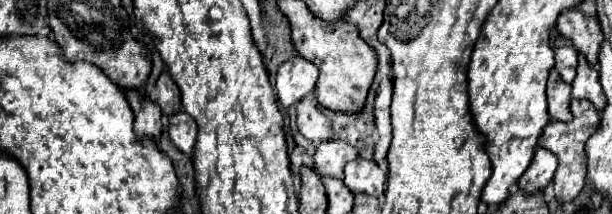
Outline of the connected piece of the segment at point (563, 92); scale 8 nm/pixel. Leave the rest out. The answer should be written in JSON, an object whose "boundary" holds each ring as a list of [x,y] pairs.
{"boundary":[[[553,68],[547,82],[547,102],[549,102],[549,116],[557,122],[569,122],[571,114],[571,86],[559,78],[559,72]]]}

